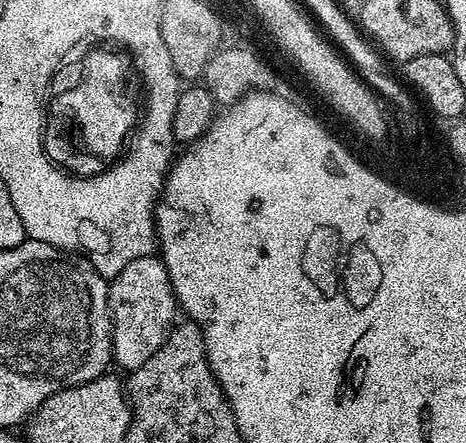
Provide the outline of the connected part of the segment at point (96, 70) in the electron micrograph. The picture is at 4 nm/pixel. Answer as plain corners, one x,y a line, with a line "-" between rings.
109,48
93,50
82,59
81,83
60,97
59,104
64,111
71,112
77,124
85,130
88,152
104,158
113,152
117,156
124,149
137,120
137,106
134,106
125,88
127,70
122,58

